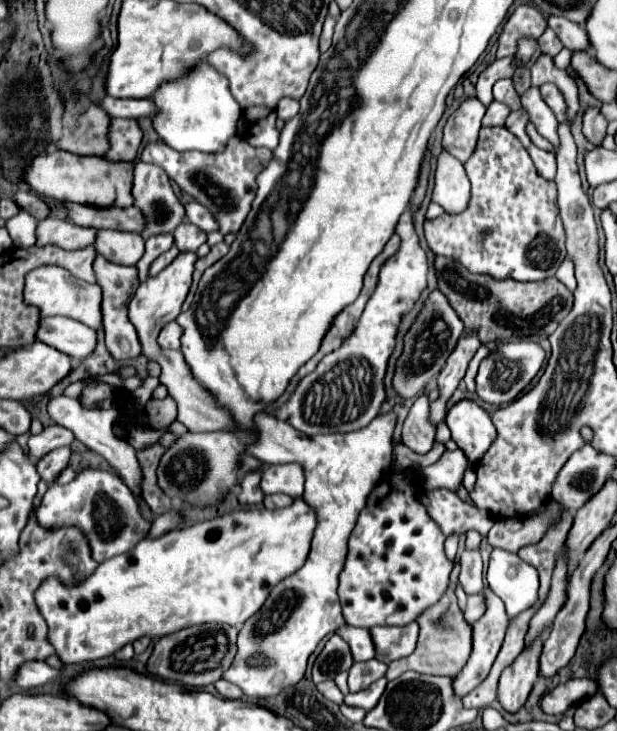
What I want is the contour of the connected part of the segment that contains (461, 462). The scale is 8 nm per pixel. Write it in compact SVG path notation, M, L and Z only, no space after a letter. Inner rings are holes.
M455 449L455 451L445 451L441 459L421 471L421 485L423 489L439 489L447 487L451 491L457 489L457 485L463 481L463 471L467 465L467 457Z

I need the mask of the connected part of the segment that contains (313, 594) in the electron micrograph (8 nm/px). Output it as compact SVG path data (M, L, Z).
M257 413L253 417L253 425L255 425L257 441L247 445L247 453L267 465L299 463L305 473L303 499L315 511L315 517L317 517L317 527L313 533L311 551L307 555L307 561L291 577L285 577L281 583L277 583L273 587L273 591L269 593L265 605L253 617L249 617L245 621L245 625L241 627L239 637L237 637L235 661L223 675L225 681L239 685L247 697L261 699L261 697L277 695L281 689L301 681L301 677L305 675L307 659L315 651L317 643L325 635L333 633L337 627L341 627L345 623L343 615L341 615L339 597L337 597L337 583L339 583L339 573L343 571L343 563L347 557L347 539L355 527L359 511L367 503L369 493L373 491L373 487L381 481L385 471L389 469L391 447L393 447L391 435L393 435L393 427L395 427L395 415L393 413L379 415L361 431L313 435L313 437L309 437L305 433L297 433L297 429L293 429L287 421L281 421L269 413Z

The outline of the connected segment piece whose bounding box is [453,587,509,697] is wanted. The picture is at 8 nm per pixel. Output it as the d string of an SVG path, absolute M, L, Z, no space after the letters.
M485 587L483 593L487 599L487 611L479 621L473 623L473 653L459 677L455 677L453 685L461 697L473 691L489 675L509 627L503 601L489 587Z

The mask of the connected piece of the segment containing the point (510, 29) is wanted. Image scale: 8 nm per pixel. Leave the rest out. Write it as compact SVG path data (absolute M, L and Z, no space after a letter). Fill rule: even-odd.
M519 5L501 29L497 57L515 55L517 39L521 39L523 35L539 39L545 27L547 27L547 19L541 15L539 9L535 9L533 5Z

